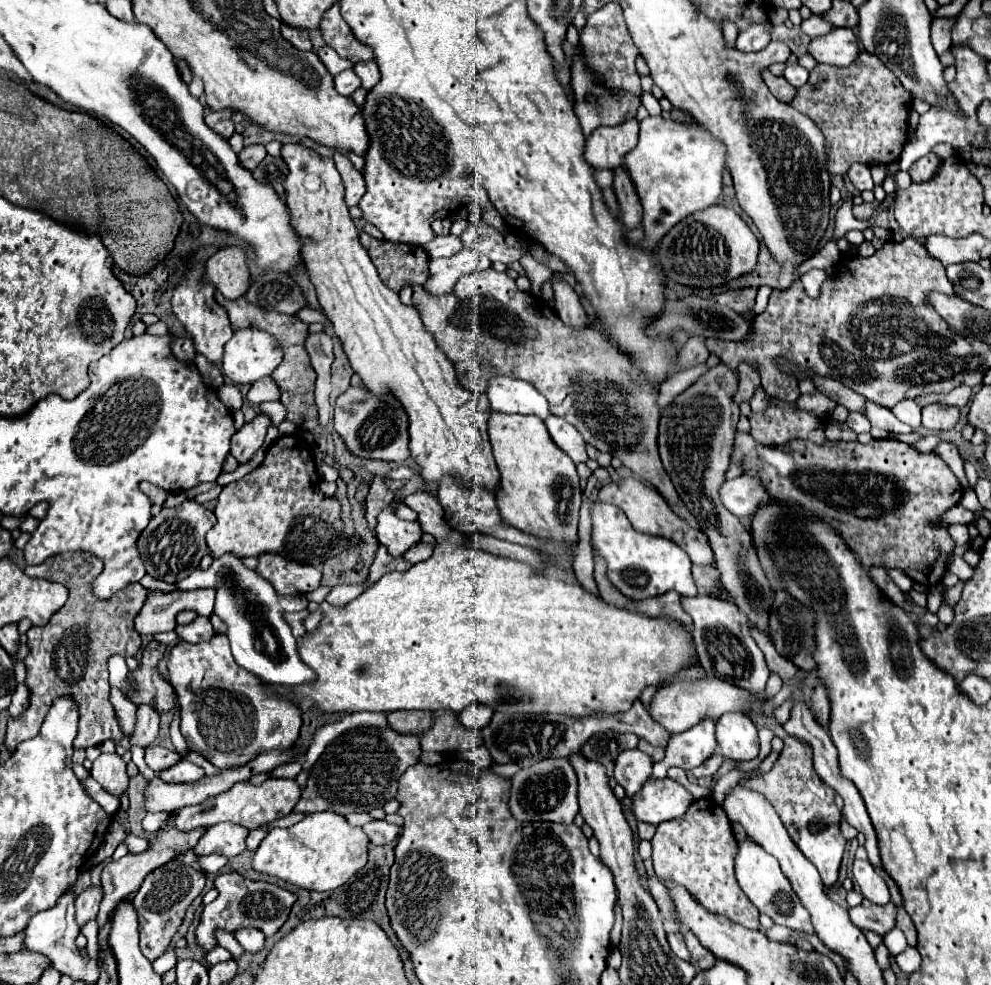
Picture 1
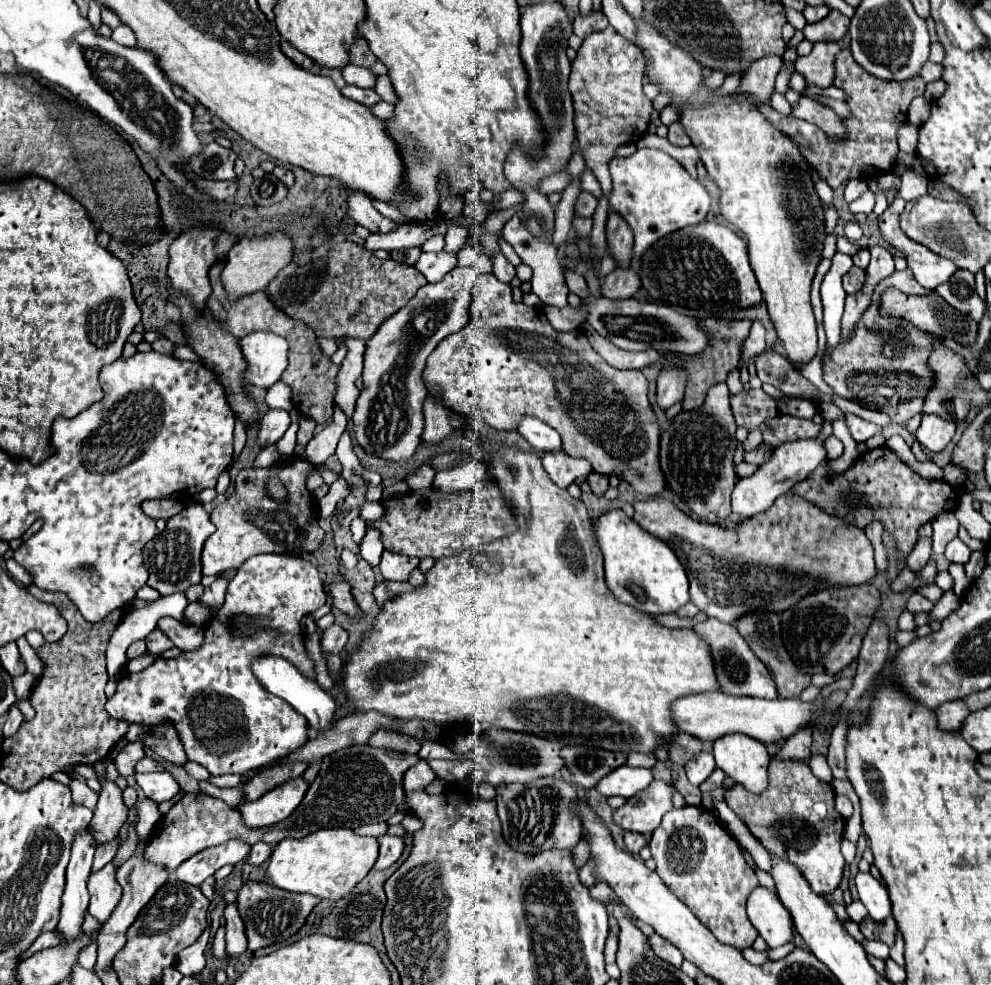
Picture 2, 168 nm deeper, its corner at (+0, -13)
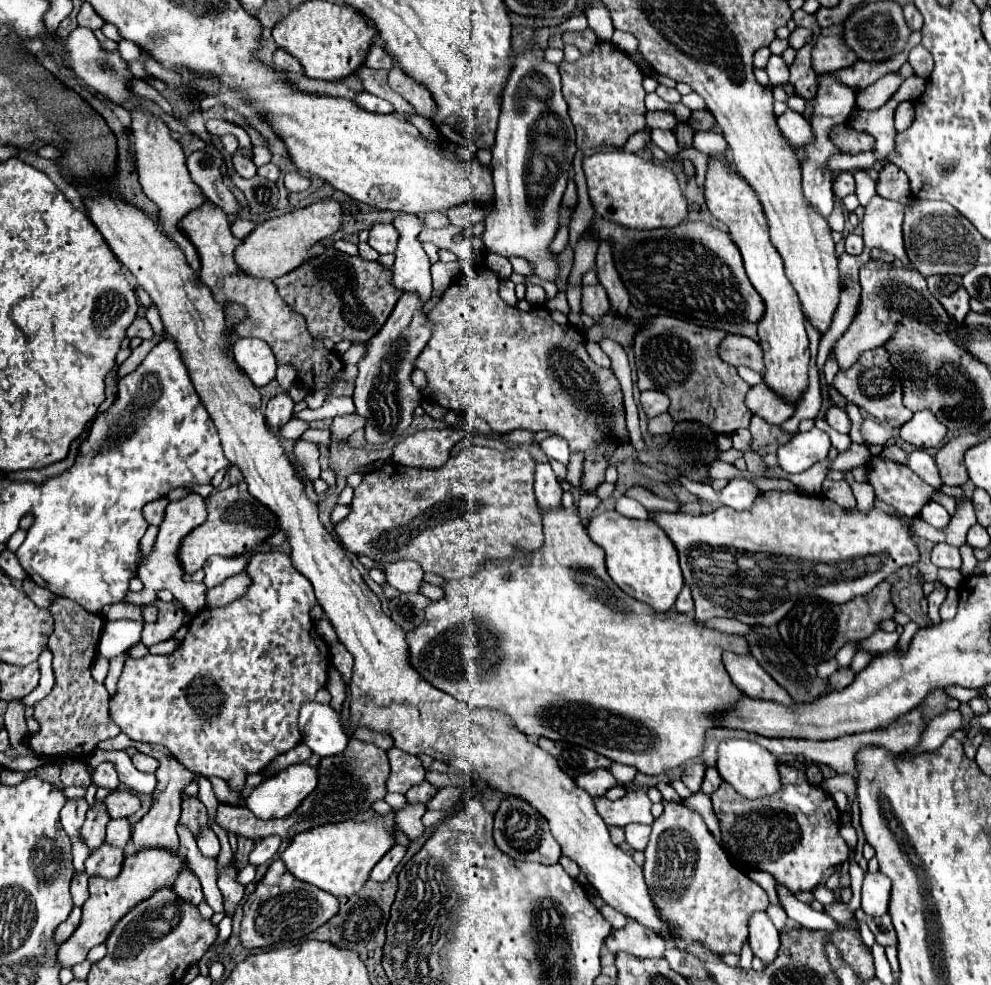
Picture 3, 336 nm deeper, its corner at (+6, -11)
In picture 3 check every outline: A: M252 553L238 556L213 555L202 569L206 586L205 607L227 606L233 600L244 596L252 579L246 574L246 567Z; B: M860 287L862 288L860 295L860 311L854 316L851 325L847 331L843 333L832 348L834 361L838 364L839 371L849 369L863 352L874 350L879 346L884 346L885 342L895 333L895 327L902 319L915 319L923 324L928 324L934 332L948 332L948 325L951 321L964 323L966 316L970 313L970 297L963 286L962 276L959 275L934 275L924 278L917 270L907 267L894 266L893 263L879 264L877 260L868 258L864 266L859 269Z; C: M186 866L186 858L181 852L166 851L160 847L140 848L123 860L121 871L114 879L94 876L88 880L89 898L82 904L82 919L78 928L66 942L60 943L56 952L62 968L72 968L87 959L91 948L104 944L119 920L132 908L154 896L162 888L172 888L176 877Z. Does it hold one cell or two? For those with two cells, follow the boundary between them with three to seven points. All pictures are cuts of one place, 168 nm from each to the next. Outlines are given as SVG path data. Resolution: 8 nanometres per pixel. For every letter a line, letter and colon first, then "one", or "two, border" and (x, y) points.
A: two, border (245, 571), (230, 575), (220, 583), (206, 589)
B: two, border (926, 278), (927, 290), (939, 302), (952, 320)
C: one

